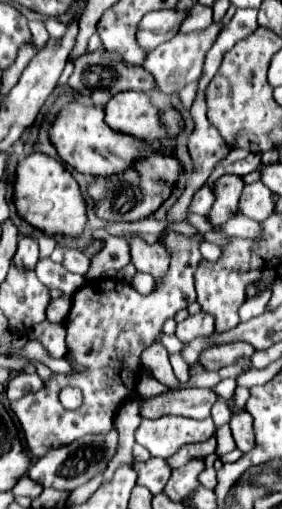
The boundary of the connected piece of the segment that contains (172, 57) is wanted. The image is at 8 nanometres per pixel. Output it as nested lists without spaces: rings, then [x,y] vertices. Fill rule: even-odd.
[[[222,22],[212,23],[204,32],[192,32],[192,34],[176,34],[172,40],[164,42],[162,46],[158,46],[158,50],[150,52],[144,60],[144,68],[154,76],[156,88],[162,94],[178,94],[184,86],[188,86],[190,82],[196,82],[202,74],[202,66],[204,66],[204,56],[210,50],[210,46],[214,44],[216,36],[222,32]]]

